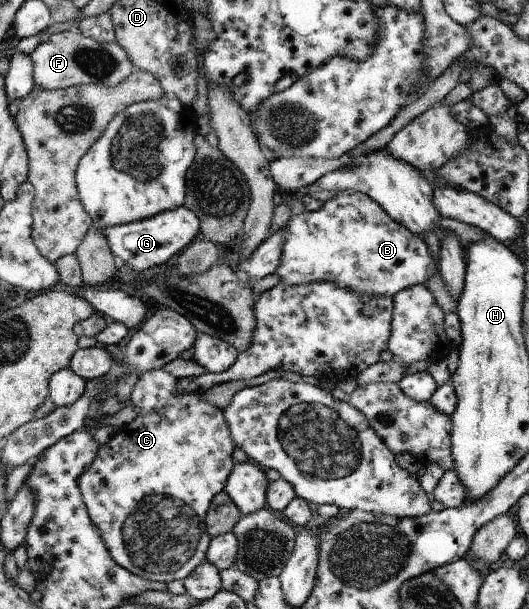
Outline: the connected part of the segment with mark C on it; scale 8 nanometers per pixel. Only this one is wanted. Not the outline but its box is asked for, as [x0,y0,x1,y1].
[80,368,234,583]

